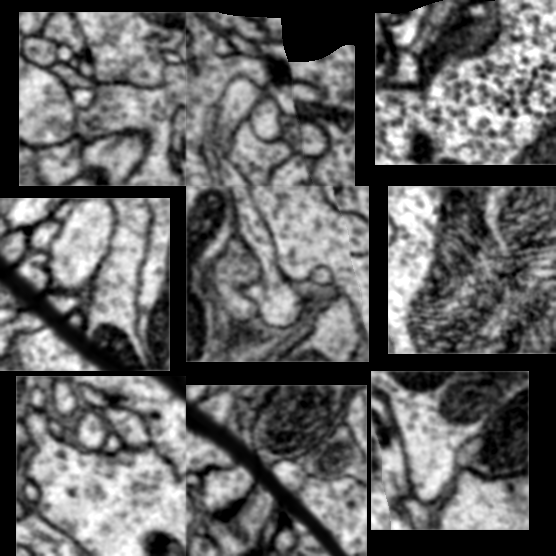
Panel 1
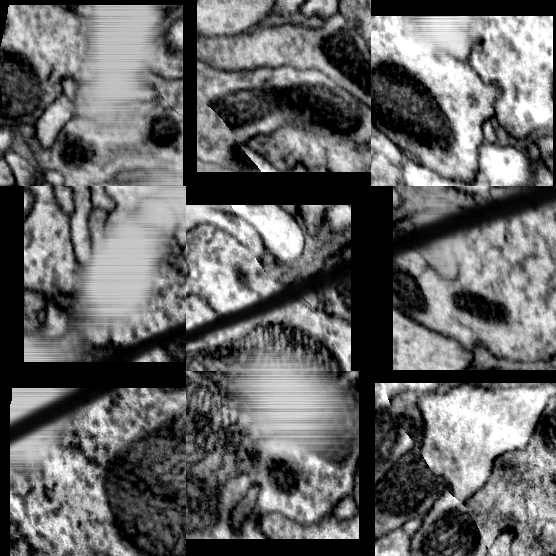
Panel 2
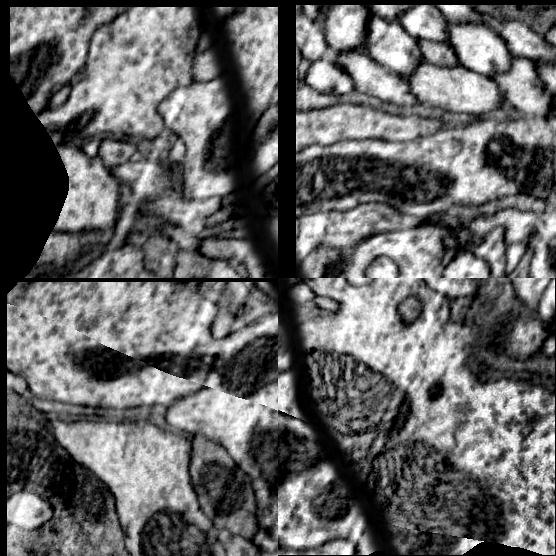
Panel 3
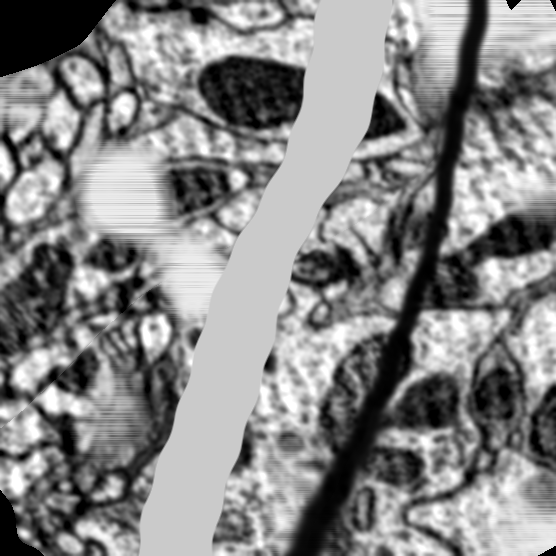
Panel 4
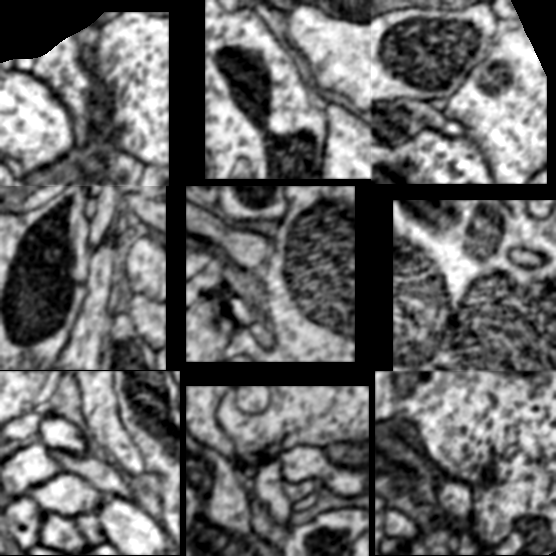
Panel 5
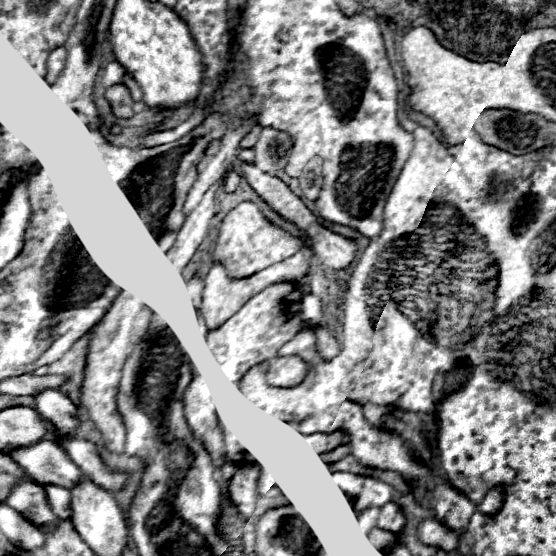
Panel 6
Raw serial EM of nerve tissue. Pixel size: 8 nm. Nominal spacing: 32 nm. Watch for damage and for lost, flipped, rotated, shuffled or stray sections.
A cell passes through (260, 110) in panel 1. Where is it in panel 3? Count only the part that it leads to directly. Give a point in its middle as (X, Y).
(515, 253)

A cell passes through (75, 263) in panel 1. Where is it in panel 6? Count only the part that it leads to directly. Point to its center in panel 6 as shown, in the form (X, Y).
(96, 516)

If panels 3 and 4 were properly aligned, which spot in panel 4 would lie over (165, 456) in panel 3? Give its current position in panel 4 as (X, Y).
(533, 340)

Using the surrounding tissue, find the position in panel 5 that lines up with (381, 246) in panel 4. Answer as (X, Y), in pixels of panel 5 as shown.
(199, 260)

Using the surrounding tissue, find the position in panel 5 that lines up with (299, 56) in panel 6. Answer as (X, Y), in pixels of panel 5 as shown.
(163, 83)

